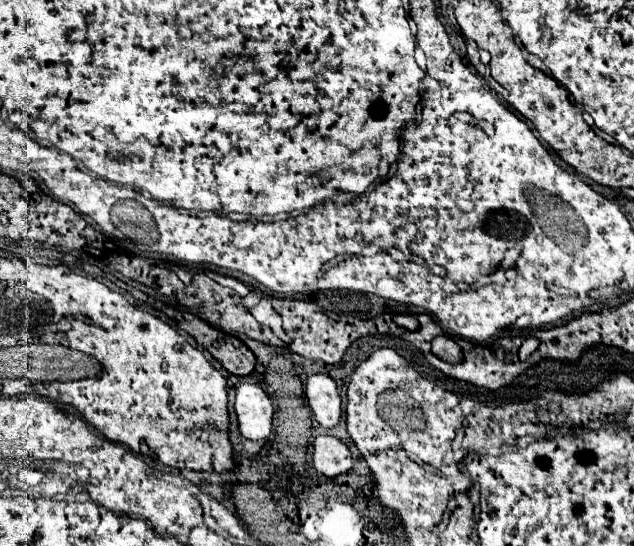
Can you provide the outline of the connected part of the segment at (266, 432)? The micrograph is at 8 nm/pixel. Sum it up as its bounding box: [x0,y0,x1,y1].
[236,384,274,440]

